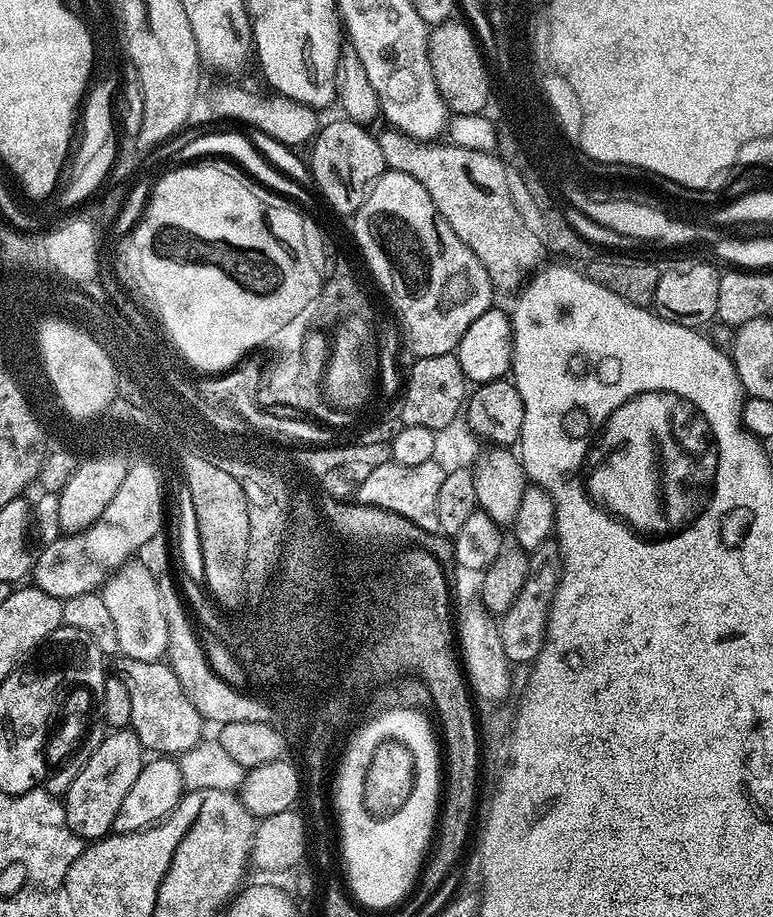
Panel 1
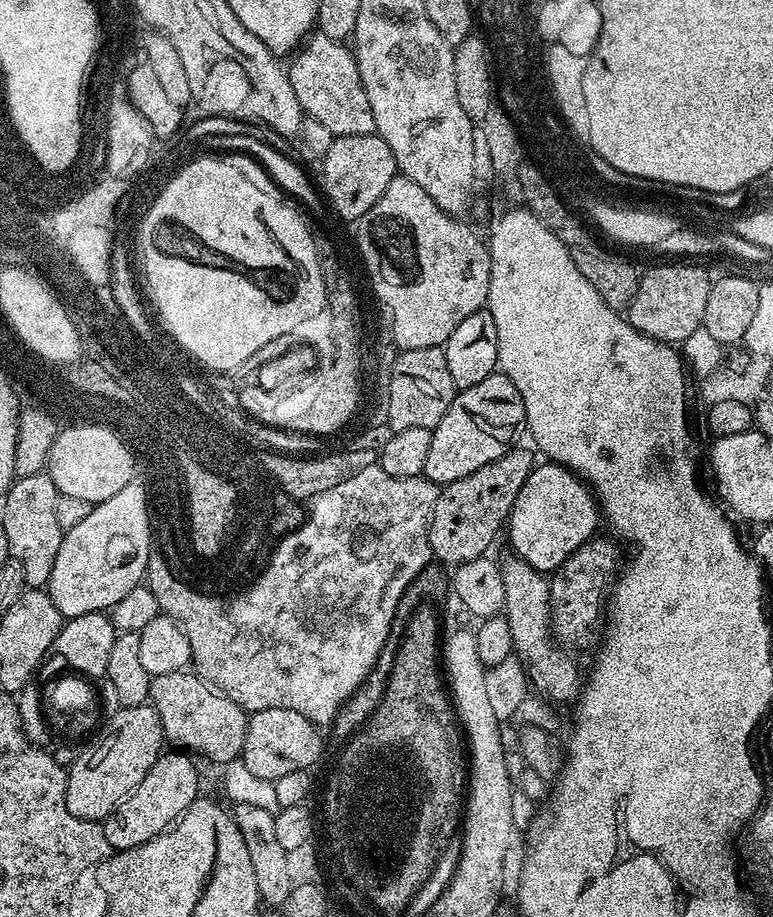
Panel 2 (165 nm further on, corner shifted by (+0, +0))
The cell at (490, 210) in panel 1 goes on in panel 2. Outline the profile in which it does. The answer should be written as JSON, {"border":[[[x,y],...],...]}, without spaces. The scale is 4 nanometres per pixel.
{"border":[[[312,34],[300,45],[291,60],[292,65],[288,64],[286,68],[290,85],[301,103],[303,115],[309,121],[320,122],[333,137],[358,134],[370,136],[375,133],[374,114],[358,74],[353,49],[347,43]]]}

